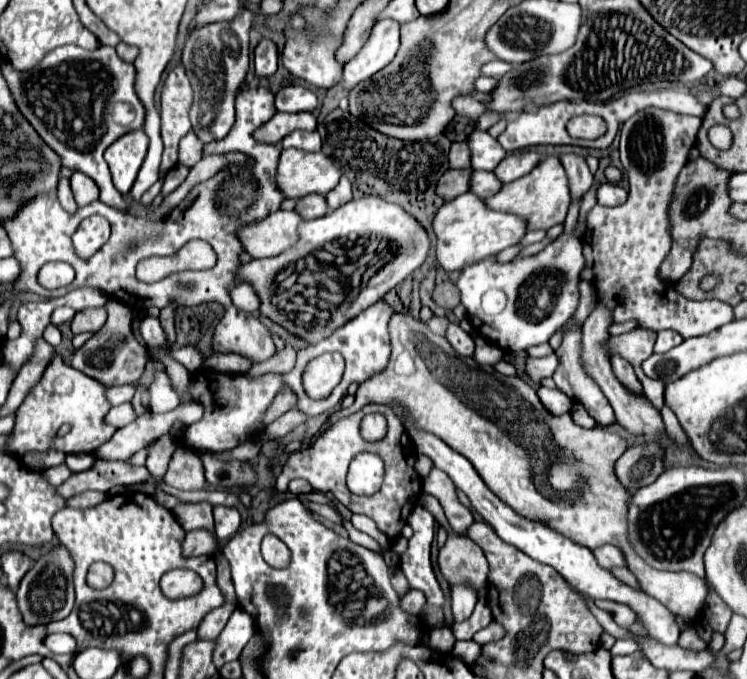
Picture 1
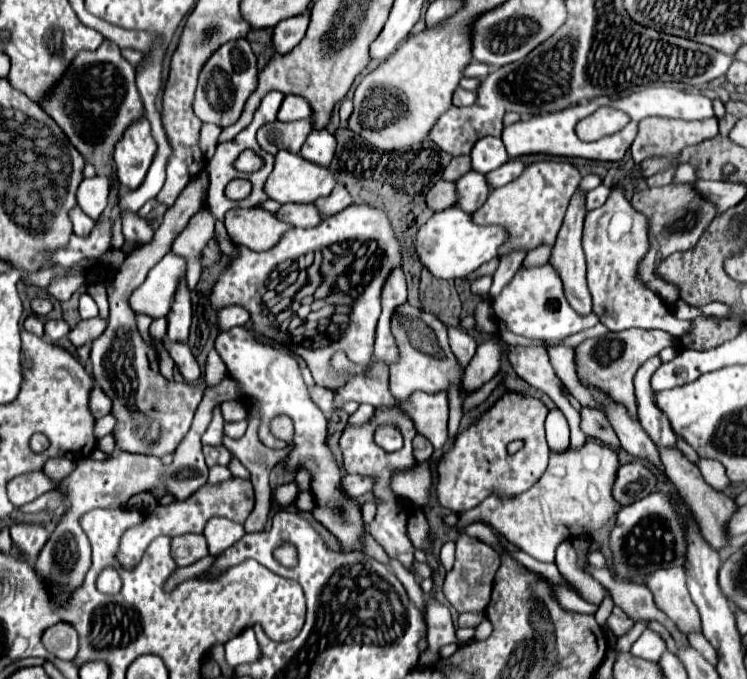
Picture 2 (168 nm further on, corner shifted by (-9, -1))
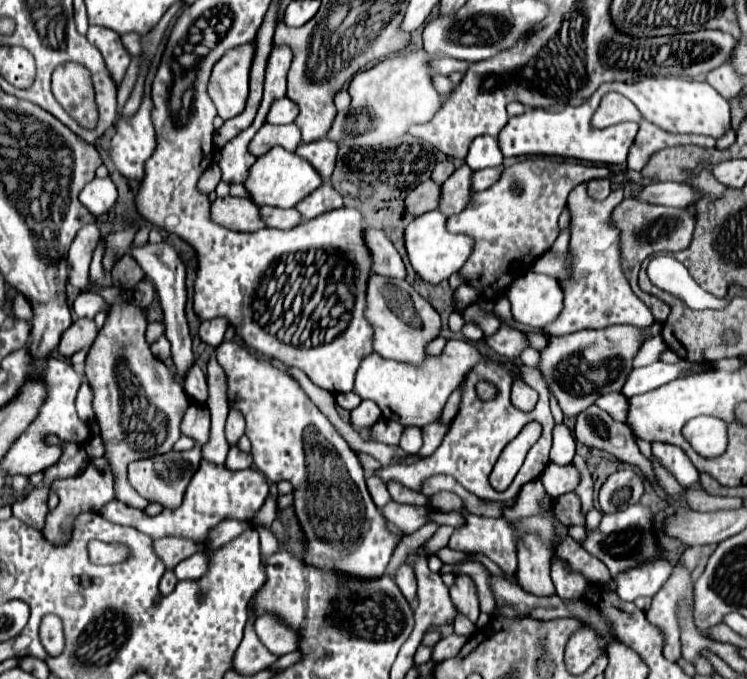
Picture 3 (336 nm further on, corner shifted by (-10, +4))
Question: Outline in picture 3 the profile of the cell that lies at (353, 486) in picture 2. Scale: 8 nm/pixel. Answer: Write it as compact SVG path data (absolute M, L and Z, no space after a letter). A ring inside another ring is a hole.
M482 358L468 372L468 376L462 382L460 390L462 390L462 398L460 398L458 412L456 412L456 416L454 416L442 444L436 448L436 452L432 456L428 456L424 460L418 460L418 462L412 462L412 464L398 464L398 466L382 468L380 472L376 472L376 476L380 476L386 482L388 480L398 480L398 482L402 482L404 486L408 486L412 490L420 490L420 482L424 482L426 478L430 478L434 474L448 474L448 476L454 476L466 490L474 492L480 498L486 498L486 500L510 500L520 492L520 488L526 482L536 480L546 470L546 466L550 462L548 452L550 452L550 446L552 446L552 428L554 428L554 418L552 418L550 404L548 404L550 390L546 386L546 382L542 382L542 376L540 376L540 372L536 368L530 368L530 366L524 366L524 364L514 364L514 370L506 370L502 360L496 360L496 358ZM516 378L522 378L524 384L528 384L530 388L534 388L538 392L538 404L530 412L522 412L510 402L508 388L512 388L512 382ZM478 380L494 382L498 386L500 394L506 398L506 404L484 404L476 396L476 382ZM532 420L540 422L542 428L544 428L540 440L530 448L520 472L514 478L514 482L504 492L498 492L498 496L490 496L490 492L492 492L490 482L488 482L490 470L493 469L503 448Z

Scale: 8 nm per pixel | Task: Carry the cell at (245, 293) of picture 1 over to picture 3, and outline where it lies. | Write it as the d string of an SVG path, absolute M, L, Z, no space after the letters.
M214 318L214 320L206 320L200 324L200 330L198 330L198 336L204 344L210 344L210 346L218 346L222 344L222 338L224 338L224 332L228 328L228 322L222 320L222 318Z

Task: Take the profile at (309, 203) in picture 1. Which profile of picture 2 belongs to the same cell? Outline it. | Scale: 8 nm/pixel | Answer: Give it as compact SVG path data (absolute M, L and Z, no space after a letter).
M287 203L279 209L277 217L293 223L295 227L315 227L323 221L321 211L313 203Z

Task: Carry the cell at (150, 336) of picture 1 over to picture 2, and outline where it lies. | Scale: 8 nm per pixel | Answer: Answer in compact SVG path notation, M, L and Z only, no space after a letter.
M163 339L163 347L167 349L167 353L171 355L171 359L175 361L175 365L179 367L181 375L185 377L185 381L199 381L201 379L201 369L189 349L187 343L181 343L181 341L171 341L171 339Z

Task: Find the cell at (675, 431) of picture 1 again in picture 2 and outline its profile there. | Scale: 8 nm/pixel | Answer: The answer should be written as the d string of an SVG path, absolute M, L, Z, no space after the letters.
M699 459L697 461L697 467L705 479L707 485L711 485L713 489L717 491L723 491L727 485L729 485L729 479L725 475L725 467L721 467L721 463L717 461L709 461L709 459Z

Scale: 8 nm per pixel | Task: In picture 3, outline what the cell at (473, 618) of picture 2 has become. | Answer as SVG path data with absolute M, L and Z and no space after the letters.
M458 614L456 622L454 622L454 634L470 638L470 636L474 634L474 630L476 630L476 628L474 628L474 624L472 624L464 614Z

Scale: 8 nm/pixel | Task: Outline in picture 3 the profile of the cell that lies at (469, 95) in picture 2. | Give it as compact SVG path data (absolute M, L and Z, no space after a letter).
M434 74L432 82L434 82L434 88L436 88L436 92L438 92L442 98L446 98L446 96L452 92L452 88L454 88L454 84L448 80L448 76Z

